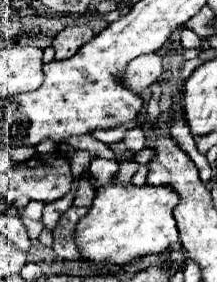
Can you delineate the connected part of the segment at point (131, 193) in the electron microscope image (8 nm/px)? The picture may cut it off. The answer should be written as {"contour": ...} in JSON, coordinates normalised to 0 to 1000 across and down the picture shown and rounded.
{"contour":[[[512,642],[447,677],[429,734],[364,784],[346,862],[373,911],[429,933],[530,933],[576,940],[650,904],[751,897],[788,862],[825,855],[825,819],[806,805],[797,741],[825,720],[816,677],[760,656],[558,656]]]}

